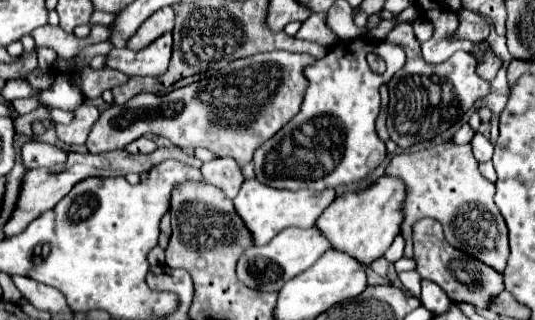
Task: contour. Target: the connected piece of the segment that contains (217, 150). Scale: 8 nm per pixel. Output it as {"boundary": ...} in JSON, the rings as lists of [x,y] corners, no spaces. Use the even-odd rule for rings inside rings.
{"boundary":[[[269,51],[229,63],[227,75],[203,79],[165,95],[141,93],[125,105],[107,107],[93,125],[87,149],[89,153],[105,153],[123,149],[127,143],[143,135],[163,135],[181,149],[205,147],[217,157],[231,157],[245,167],[255,149],[271,139],[297,111],[309,87],[305,67],[313,57],[291,51]]]}

